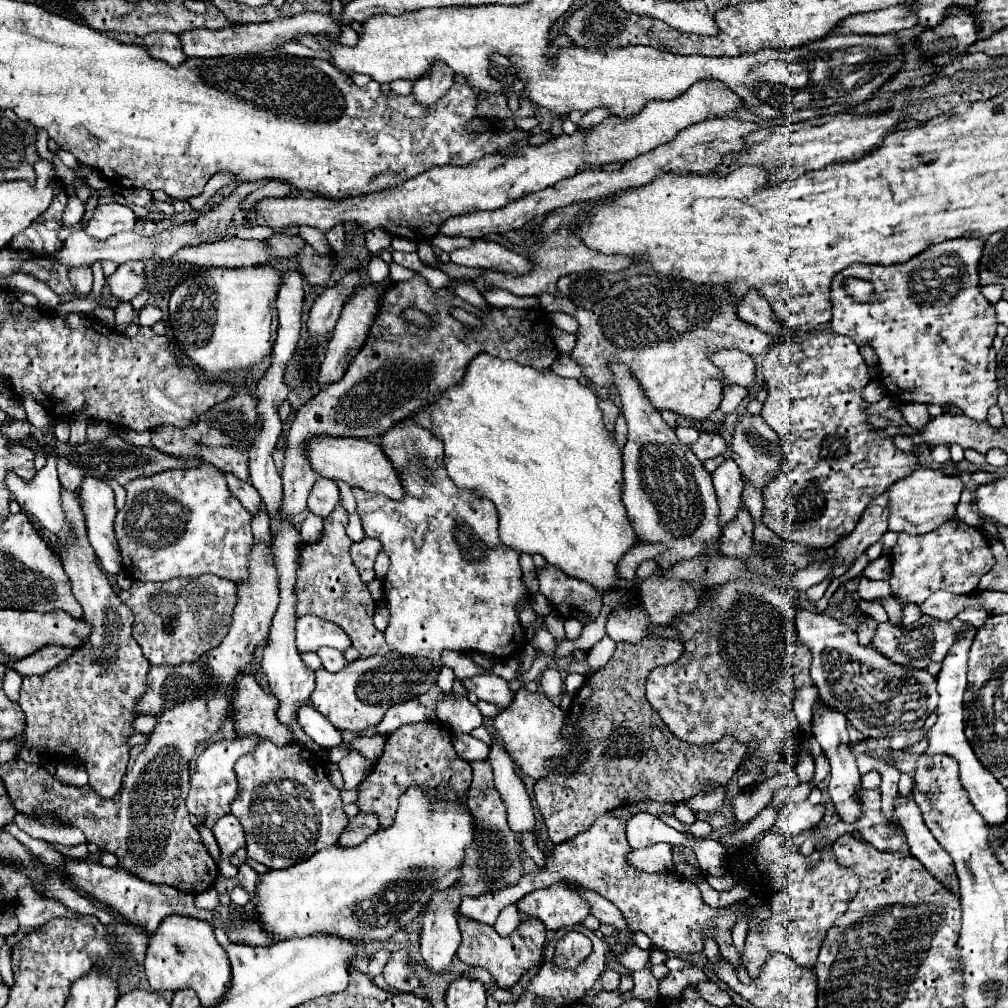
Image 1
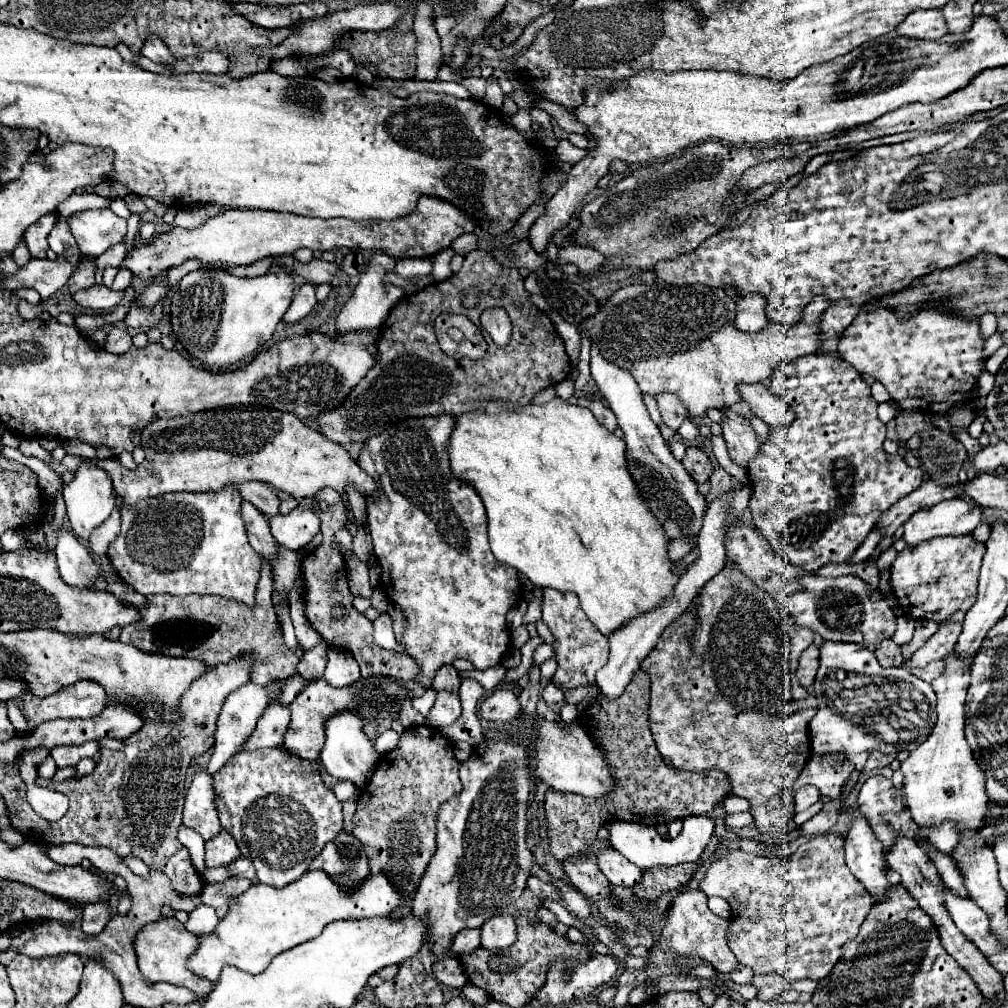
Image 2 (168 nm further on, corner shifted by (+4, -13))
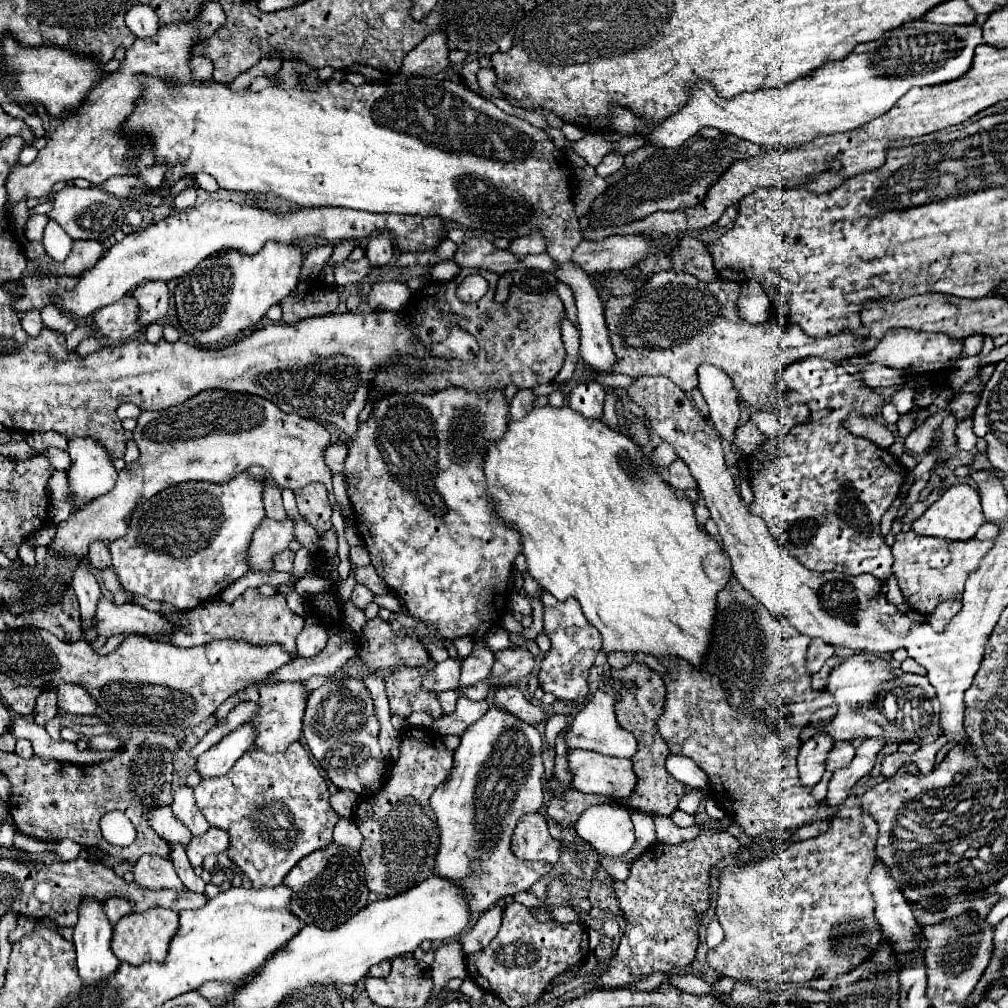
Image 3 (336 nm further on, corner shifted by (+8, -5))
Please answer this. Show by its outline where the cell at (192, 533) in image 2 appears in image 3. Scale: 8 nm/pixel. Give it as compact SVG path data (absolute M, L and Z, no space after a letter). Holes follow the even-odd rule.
M242 471L228 483L180 483L142 501L122 541L110 543L112 569L124 591L166 601L180 611L220 595L248 571L244 553L254 529L266 517L262 503L266 483L264 475L256 479Z

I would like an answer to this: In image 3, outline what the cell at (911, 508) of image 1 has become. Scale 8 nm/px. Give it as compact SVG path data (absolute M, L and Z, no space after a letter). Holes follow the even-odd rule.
M954 483L934 505L926 509L926 513L918 521L912 523L912 527L920 535L942 537L942 539L952 539L952 541L966 541L966 539L974 539L978 529L984 523L986 521L984 521L978 491L968 483Z

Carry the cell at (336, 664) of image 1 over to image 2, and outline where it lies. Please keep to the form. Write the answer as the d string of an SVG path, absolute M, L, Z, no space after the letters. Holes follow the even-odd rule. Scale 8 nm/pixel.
M320 645L320 649L310 649L308 653L304 653L304 657L298 663L298 673L306 679L306 681L318 681L324 677L324 669L328 663L328 645Z

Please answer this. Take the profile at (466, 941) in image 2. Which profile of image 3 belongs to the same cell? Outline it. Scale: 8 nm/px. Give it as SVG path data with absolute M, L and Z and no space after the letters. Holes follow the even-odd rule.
M458 941L446 943L440 949L436 949L436 957L434 957L434 963L430 967L430 973L432 973L434 989L432 989L428 1001L438 1001L440 995L444 993L444 989L446 989L446 983L452 977L460 977L460 979L468 977L464 955L462 955Z

